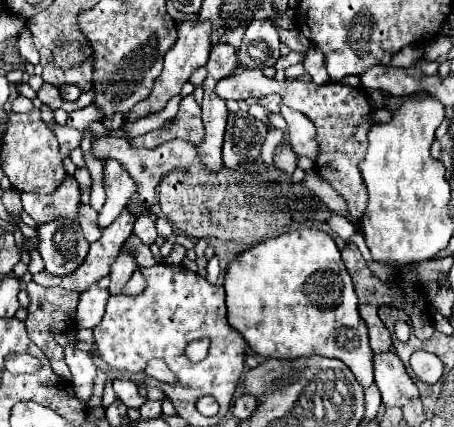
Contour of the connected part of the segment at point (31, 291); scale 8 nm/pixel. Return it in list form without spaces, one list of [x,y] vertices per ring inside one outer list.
[[[29,282],[25,290],[27,290],[29,300],[31,300],[29,316],[27,316],[27,320],[25,320],[29,338],[47,354],[49,360],[63,360],[63,346],[59,346],[59,344],[53,340],[53,332],[59,332],[59,334],[61,334],[63,330],[73,328],[73,316],[75,316],[79,292],[69,292],[69,290],[59,288],[59,286],[43,288],[43,286],[35,284],[35,282]]]

